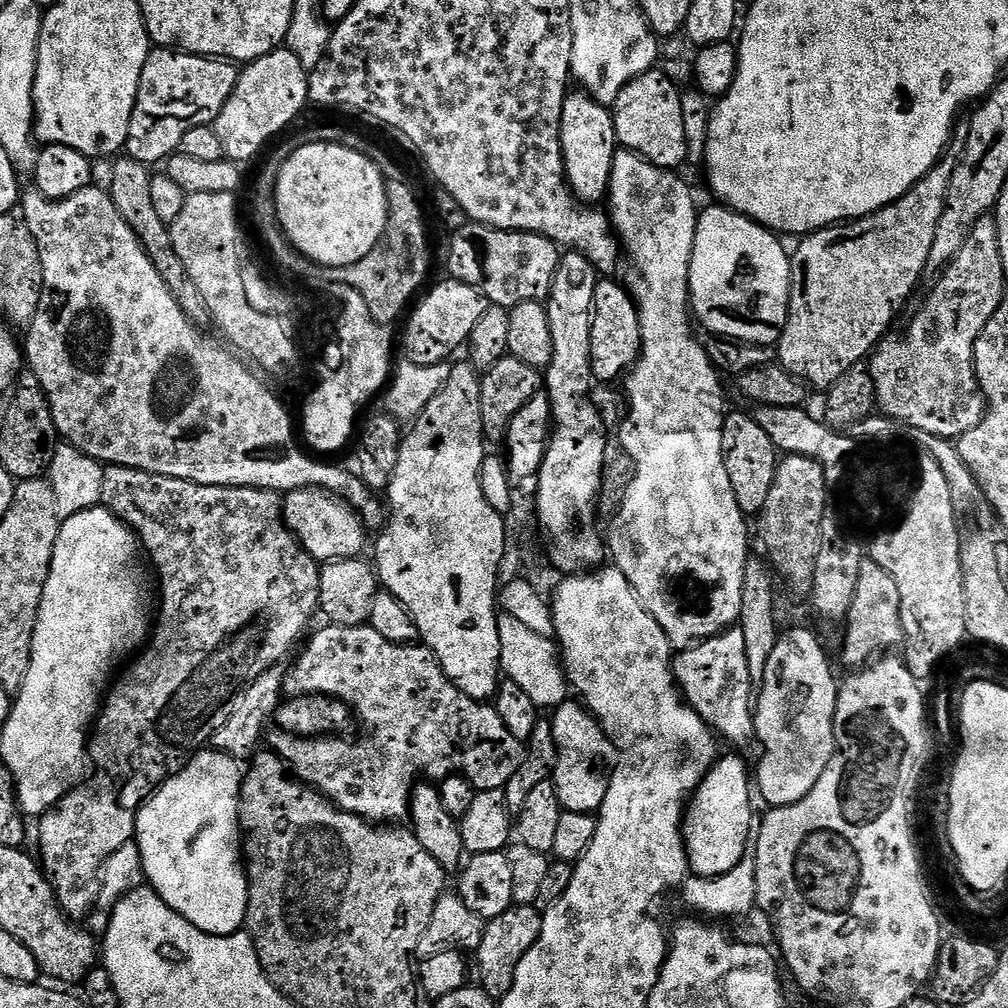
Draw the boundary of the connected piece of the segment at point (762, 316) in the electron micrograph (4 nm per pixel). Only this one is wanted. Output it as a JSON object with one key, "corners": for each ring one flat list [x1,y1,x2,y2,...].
{"corners":[[715,206,699,213,696,218,696,233,694,234,694,250,692,251,692,261,690,262,690,278,688,279,688,291,690,293,690,308,695,319,700,320,709,328,709,333,723,336,729,340,739,340,745,344,771,344,779,345,780,335,786,326,788,317,788,307,790,306,790,290,792,289,792,257,789,249,784,249,780,245,781,237,775,232,769,232,767,228,756,223,748,216,743,216,741,212,734,212,727,206]]}

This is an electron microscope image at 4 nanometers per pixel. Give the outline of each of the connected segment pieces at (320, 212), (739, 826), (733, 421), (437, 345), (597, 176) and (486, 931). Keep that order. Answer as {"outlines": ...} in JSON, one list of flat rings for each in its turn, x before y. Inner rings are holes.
{"outlines":[[[303,143,298,150,294,150,294,154,290,154,290,158,286,158,286,162,280,168,278,182,276,183,276,216,280,220,280,227,288,236,288,242,293,244,307,260,313,260,314,263,319,264,325,270,350,266,354,262,366,258,366,254,370,254,370,250,374,250,374,246,384,236,384,231,388,225,388,195,384,181,382,169,370,158,358,154,358,150,350,150,341,144]],[[728,752,726,754,726,756,721,755,712,764,712,768,707,772,706,778,693,792,685,813,682,831,684,833,684,849,688,855,688,867,692,876,720,876,727,874,730,870,734,870,738,866,738,862,742,860,743,852,746,850,746,840,754,833,752,804,750,802,750,786,752,787,750,772,748,776,749,765,737,753]],[[729,411,724,417,722,430,722,458,726,462,726,474,730,474,730,486,734,486,734,498,738,498,738,506,744,511,745,517,759,517,762,506,766,506,766,497,770,494,770,486,776,477,778,453,770,442,770,437,762,426,758,426,755,415,744,412]],[[444,278,437,288,427,289,428,297,417,303,407,317,408,329,404,332,404,352,407,363,418,366,445,363,456,351,463,349,472,336,474,326,486,314,489,302,479,290,466,282],[417,307,417,308,416,308],[416,308,416,309,415,309]],[[583,90,569,91,562,106,560,145,564,151,564,174,572,195,584,206,596,206,607,197,610,174,616,161,616,121,605,105]],[[513,906,485,923,475,952,477,951,476,960,480,963,479,987,484,988,492,1000,499,1002,506,994,510,994,510,986,514,986,514,974,518,970,518,962,522,962,522,958,526,958,526,954,538,942,543,921,543,915,534,906]]]}

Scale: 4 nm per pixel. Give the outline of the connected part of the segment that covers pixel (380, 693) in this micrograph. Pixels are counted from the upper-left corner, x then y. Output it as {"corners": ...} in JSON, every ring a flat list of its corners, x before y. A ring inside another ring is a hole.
{"corners":[[370,626,327,627,307,637,304,653,292,669,287,669,284,692,289,697,319,694,342,701,352,709,355,719,364,723,364,736,352,741,348,740,352,738,330,736,305,738,283,730,276,730,273,736,271,733,266,740,267,747,284,761,295,779,328,797,343,812,363,816,369,822,403,821,400,819,409,815,412,793,422,777,441,782,449,776,463,774,481,792,503,788,510,782,522,759,521,741,506,730,506,722,493,705,462,694,446,678,431,650,395,644]]}

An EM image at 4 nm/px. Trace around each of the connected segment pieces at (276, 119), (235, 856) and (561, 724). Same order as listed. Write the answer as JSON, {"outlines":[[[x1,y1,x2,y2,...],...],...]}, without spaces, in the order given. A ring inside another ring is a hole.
{"outlines":[[[285,46,245,63,230,98,226,98,226,106,222,106,214,122,225,157,233,162,245,162,254,159,260,151,263,153,281,135,279,132,287,124,295,122,304,104,309,103,309,79,310,72,303,68,298,58]],[[200,750,191,757,192,760,180,773,169,775,158,791,151,797,150,806,145,806,136,813,136,835,134,842,140,847,140,857,147,883,151,891,165,900,182,918,186,918,197,928,211,936,233,936,245,927,248,919,248,878,242,863,242,844,240,835,240,786,242,768,231,756,215,750]],[[565,702,551,713,552,737,556,743,554,785,556,799,565,812,599,813,610,786,610,761,614,756,612,744,600,729,595,716,583,703]]]}

